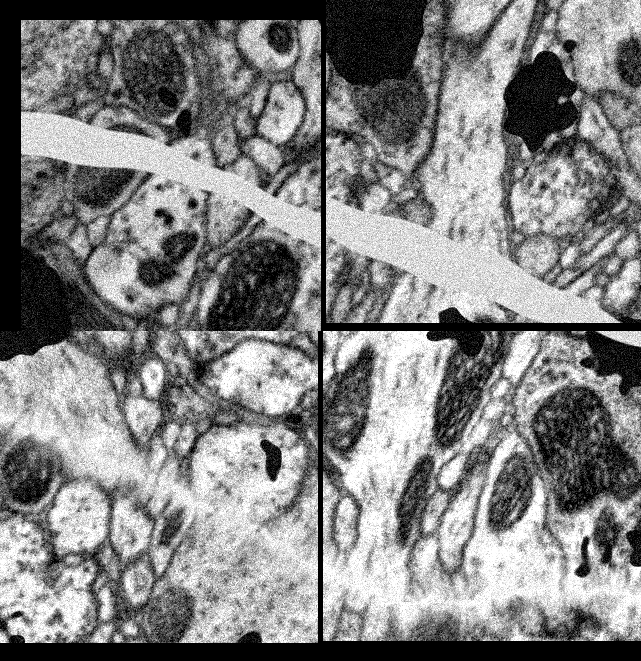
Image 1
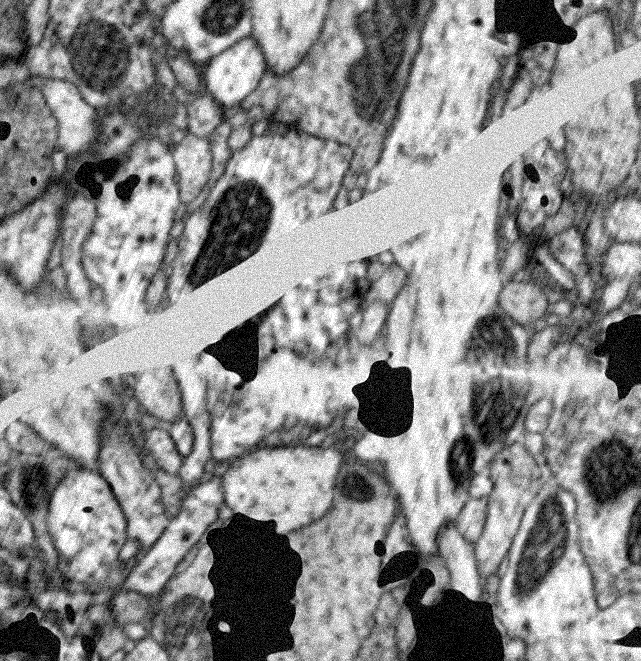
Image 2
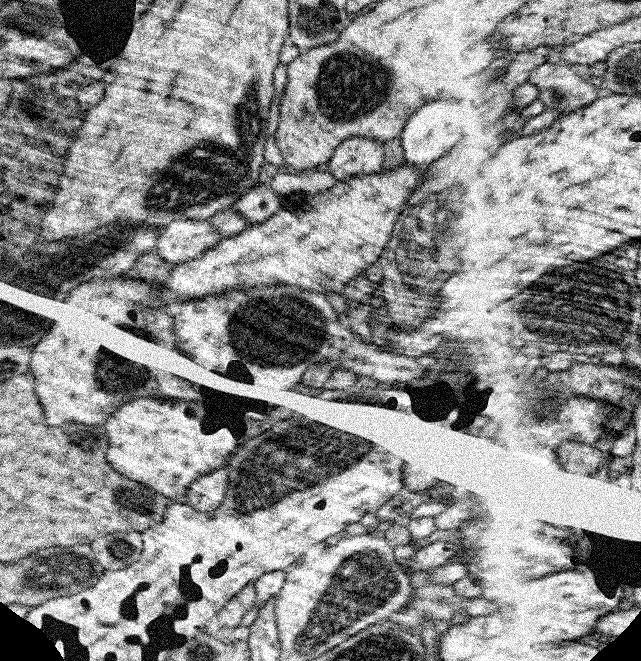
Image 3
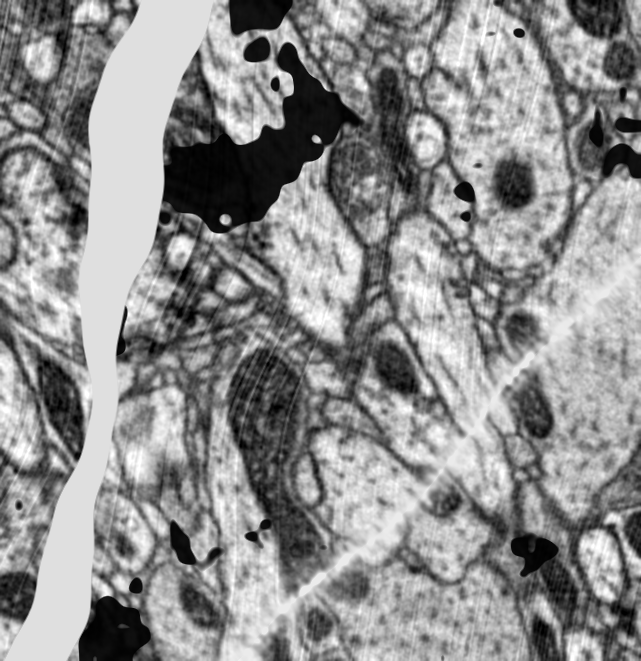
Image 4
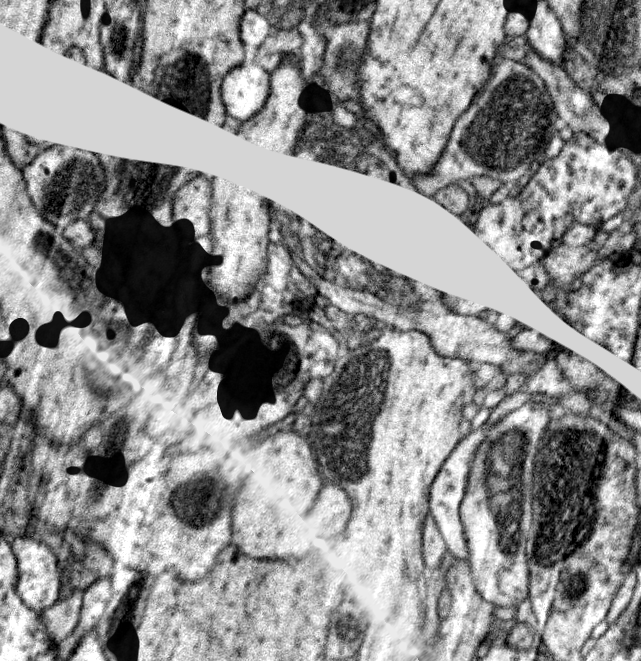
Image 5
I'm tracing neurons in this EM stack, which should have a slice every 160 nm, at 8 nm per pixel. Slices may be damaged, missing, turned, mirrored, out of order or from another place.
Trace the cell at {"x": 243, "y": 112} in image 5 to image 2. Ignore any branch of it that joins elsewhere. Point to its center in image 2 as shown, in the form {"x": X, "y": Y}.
{"x": 231, "y": 75}

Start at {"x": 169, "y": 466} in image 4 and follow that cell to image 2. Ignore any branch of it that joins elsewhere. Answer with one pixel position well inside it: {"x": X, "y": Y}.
{"x": 545, "y": 596}

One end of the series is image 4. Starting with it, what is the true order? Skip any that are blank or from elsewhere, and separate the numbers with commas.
4, 3, 5, 1, 2

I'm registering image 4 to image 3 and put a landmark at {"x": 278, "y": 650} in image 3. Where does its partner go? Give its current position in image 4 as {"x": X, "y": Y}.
{"x": 152, "y": 539}

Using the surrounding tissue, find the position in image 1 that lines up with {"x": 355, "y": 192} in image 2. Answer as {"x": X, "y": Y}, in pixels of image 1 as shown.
{"x": 387, "y": 178}

